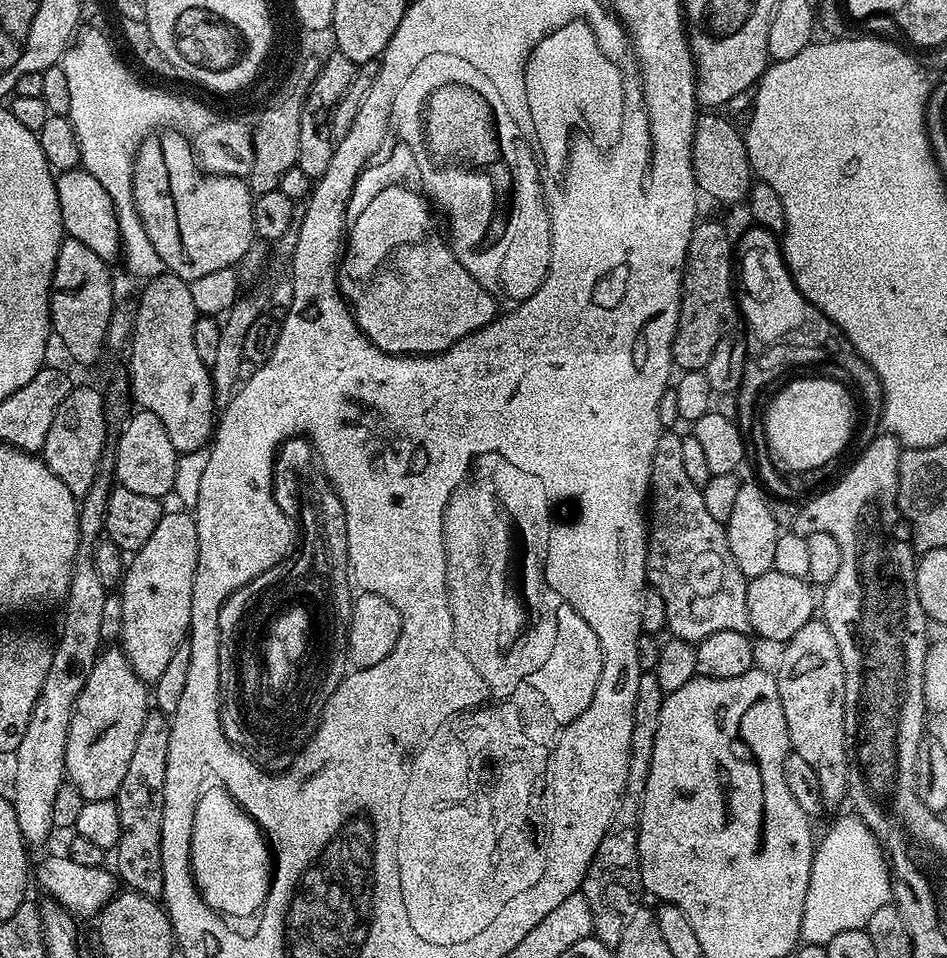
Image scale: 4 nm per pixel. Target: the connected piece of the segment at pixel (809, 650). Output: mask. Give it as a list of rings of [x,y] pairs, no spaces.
[[[813,618],[810,622],[806,622],[806,626],[802,626],[802,630],[798,630],[798,634],[794,634],[794,638],[790,638],[782,648],[784,653],[780,656],[780,665],[774,668],[776,685],[778,686],[778,698],[782,698],[782,714],[786,714],[786,730],[788,731],[788,742],[793,753],[800,755],[810,768],[816,774],[821,790],[823,803],[827,806],[834,806],[841,801],[844,802],[847,797],[849,764],[848,764],[848,743],[844,737],[844,703],[846,702],[846,674],[842,670],[842,654],[838,654],[838,642],[834,642],[834,634],[830,634],[830,626],[826,626],[823,619]]]

